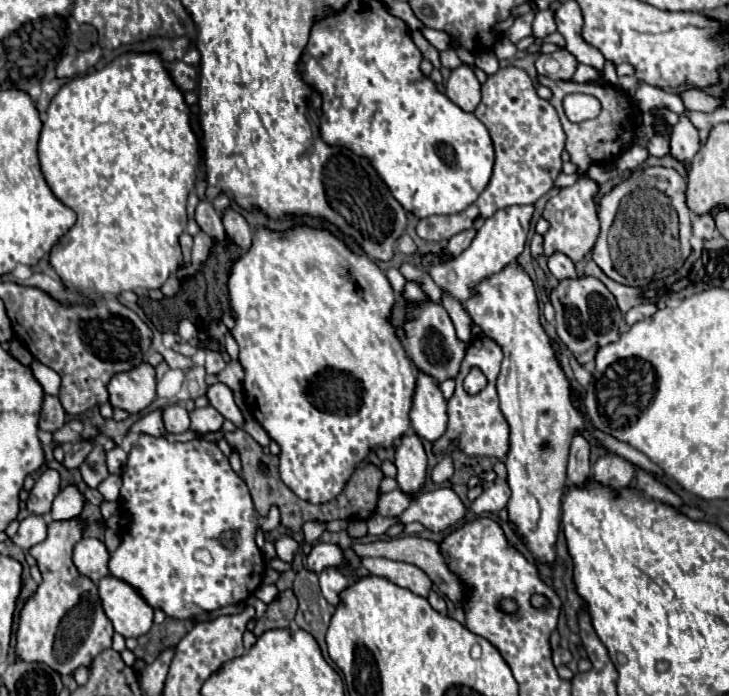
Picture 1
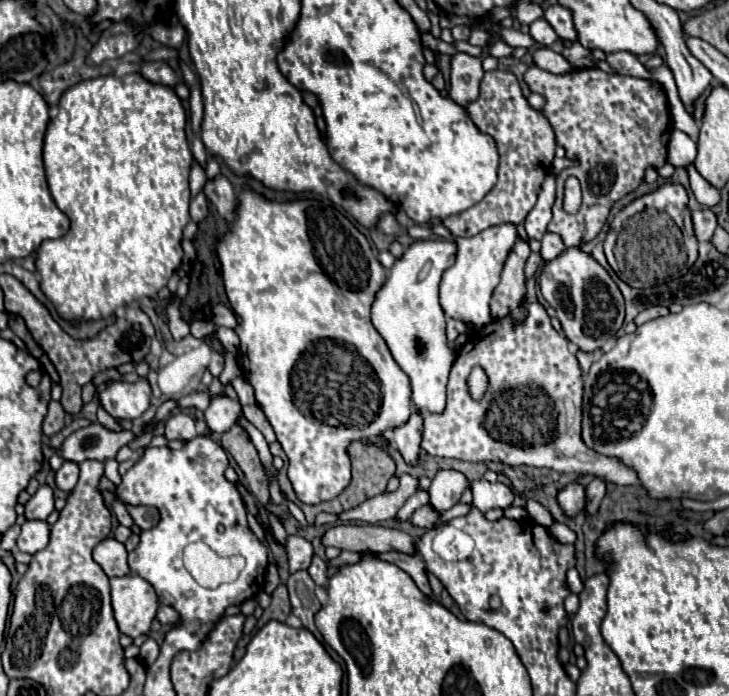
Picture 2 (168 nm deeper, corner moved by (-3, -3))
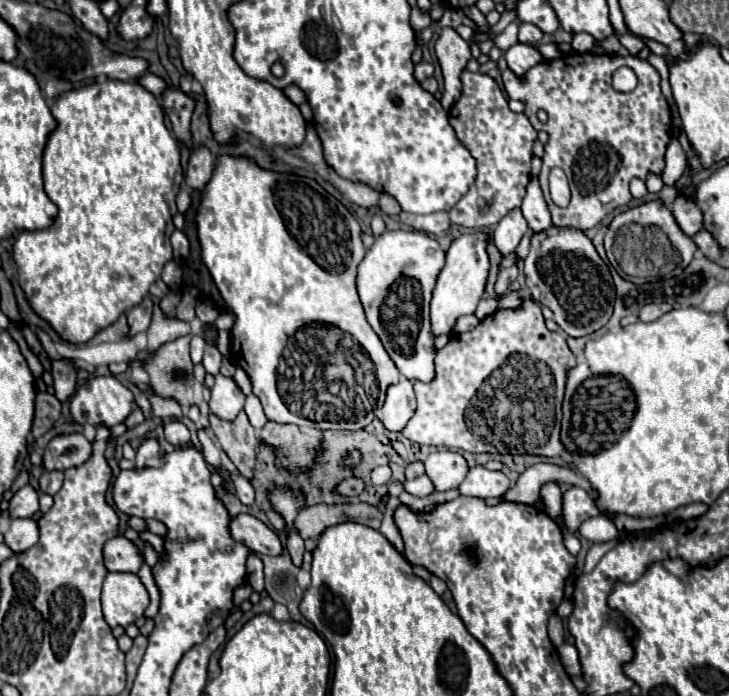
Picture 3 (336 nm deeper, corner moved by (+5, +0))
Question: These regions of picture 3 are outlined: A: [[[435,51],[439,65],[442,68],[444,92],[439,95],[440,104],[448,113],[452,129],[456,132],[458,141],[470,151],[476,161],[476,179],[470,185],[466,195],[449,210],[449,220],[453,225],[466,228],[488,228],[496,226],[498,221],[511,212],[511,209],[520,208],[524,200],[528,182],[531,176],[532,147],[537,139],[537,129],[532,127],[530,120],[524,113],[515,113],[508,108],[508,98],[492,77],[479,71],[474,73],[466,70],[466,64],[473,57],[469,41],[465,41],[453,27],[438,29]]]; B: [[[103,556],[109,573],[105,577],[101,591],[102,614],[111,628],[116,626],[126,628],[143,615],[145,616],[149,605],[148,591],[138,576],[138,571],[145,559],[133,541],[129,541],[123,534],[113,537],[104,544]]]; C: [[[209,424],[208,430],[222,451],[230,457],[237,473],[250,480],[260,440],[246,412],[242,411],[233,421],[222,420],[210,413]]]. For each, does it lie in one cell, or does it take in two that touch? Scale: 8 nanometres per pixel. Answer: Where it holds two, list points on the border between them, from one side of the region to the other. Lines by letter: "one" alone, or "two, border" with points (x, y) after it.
A: two, border (465, 67), (459, 73), (461, 92), (447, 112)
B: two, border (109, 572), (124, 571), (137, 574)
C: one

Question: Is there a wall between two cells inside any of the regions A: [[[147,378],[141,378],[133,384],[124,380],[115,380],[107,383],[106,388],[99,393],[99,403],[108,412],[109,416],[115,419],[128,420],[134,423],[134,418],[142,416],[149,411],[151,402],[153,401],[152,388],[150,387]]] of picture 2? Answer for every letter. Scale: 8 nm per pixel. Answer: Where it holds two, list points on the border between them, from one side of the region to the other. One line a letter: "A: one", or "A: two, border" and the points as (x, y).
A: one

